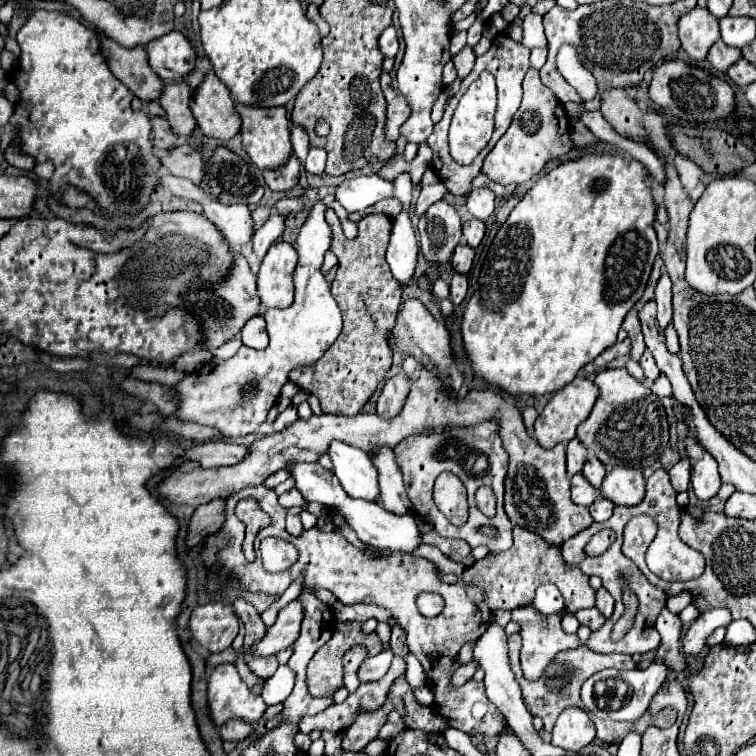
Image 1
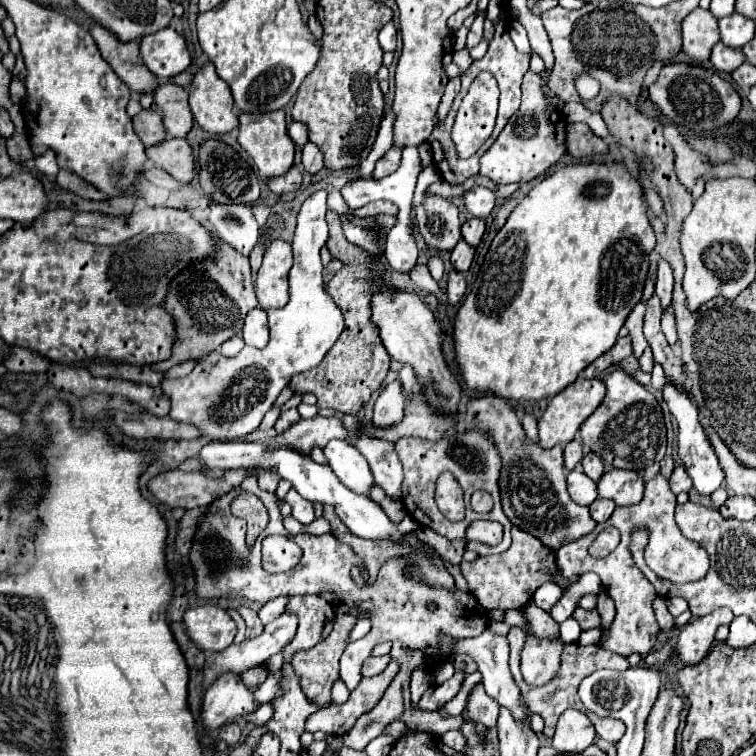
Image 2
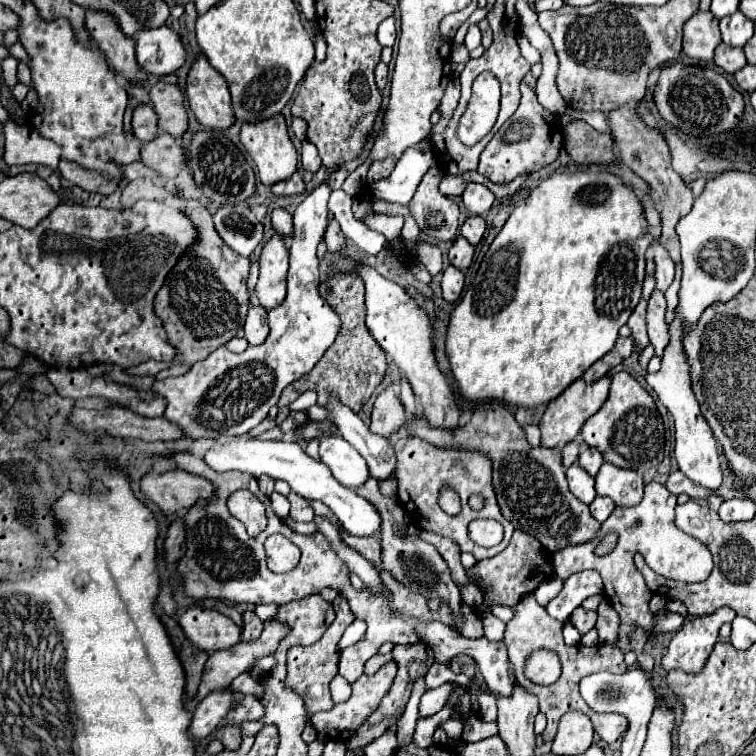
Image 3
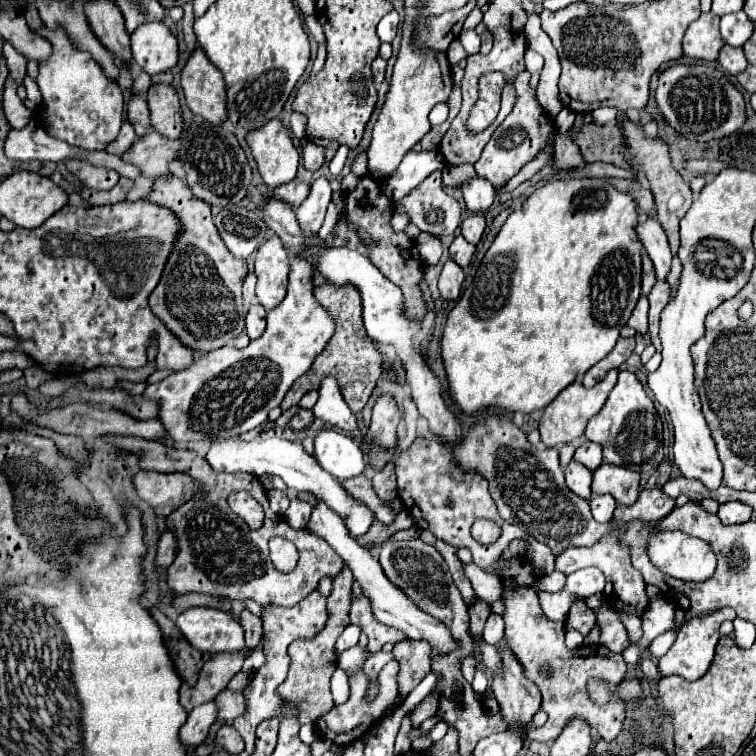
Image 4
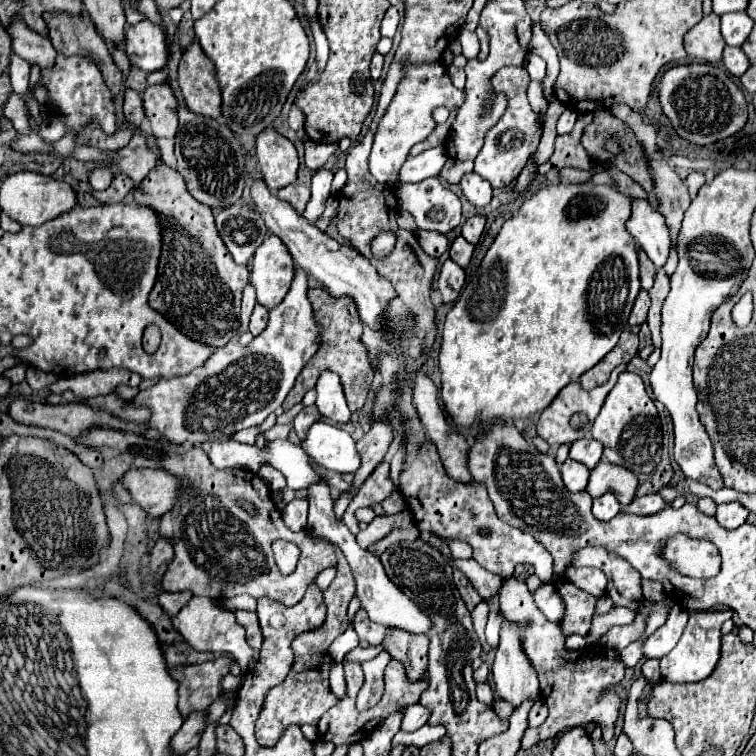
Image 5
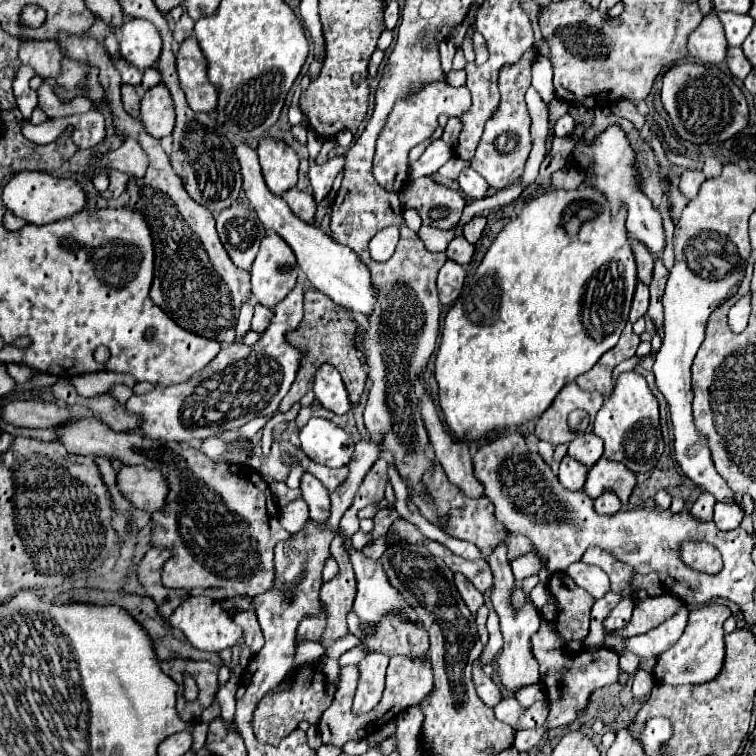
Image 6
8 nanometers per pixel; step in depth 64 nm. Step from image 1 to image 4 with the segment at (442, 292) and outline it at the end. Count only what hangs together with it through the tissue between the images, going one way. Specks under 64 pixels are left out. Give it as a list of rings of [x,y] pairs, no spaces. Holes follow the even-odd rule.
[[[420,232],[416,238],[416,246],[418,246],[420,256],[426,262],[426,266],[434,266],[442,256],[442,240],[432,234]]]

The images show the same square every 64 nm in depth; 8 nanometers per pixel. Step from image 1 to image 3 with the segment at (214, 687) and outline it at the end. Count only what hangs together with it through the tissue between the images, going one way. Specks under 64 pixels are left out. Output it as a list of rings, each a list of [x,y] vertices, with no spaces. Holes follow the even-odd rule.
[[[212,692],[208,698],[204,698],[198,708],[194,710],[192,724],[188,728],[188,736],[202,740],[206,738],[226,716],[226,712],[234,706],[234,700],[230,694],[222,692]]]

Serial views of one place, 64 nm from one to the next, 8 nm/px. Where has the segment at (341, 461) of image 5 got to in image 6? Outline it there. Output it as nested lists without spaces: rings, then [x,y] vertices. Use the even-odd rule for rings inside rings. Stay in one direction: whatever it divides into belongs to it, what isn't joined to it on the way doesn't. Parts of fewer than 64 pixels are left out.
[[[310,418],[308,424],[300,428],[300,448],[310,460],[328,468],[340,468],[348,464],[354,442],[334,422]]]

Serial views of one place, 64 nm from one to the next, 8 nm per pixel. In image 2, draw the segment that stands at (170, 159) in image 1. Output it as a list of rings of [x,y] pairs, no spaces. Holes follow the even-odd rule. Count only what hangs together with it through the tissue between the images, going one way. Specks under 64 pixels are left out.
[[[166,138],[160,144],[146,148],[146,156],[150,164],[168,172],[180,182],[192,182],[196,174],[194,156],[186,138]]]

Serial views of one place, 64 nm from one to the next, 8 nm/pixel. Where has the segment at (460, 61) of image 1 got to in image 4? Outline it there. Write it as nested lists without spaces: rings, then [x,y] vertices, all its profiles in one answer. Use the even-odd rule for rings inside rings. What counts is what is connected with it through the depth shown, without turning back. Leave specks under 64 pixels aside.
[[[451,43],[446,54],[448,61],[452,66],[458,64],[468,56],[461,43]]]

